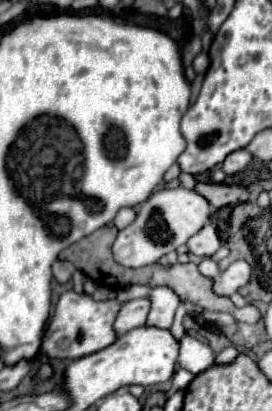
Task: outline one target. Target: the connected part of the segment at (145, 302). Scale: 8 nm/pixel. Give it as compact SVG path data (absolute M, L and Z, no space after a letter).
M133 299L123 303L113 325L117 337L129 333L131 329L143 327L147 321L147 313L149 313L149 299Z

